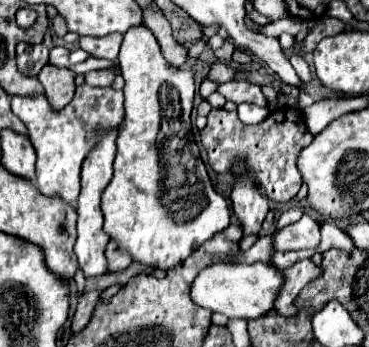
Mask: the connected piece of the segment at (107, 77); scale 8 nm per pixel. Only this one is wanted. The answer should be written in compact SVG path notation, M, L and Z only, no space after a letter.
M98 69L98 71L88 71L84 77L86 77L86 83L92 87L110 87L116 73L110 69Z

